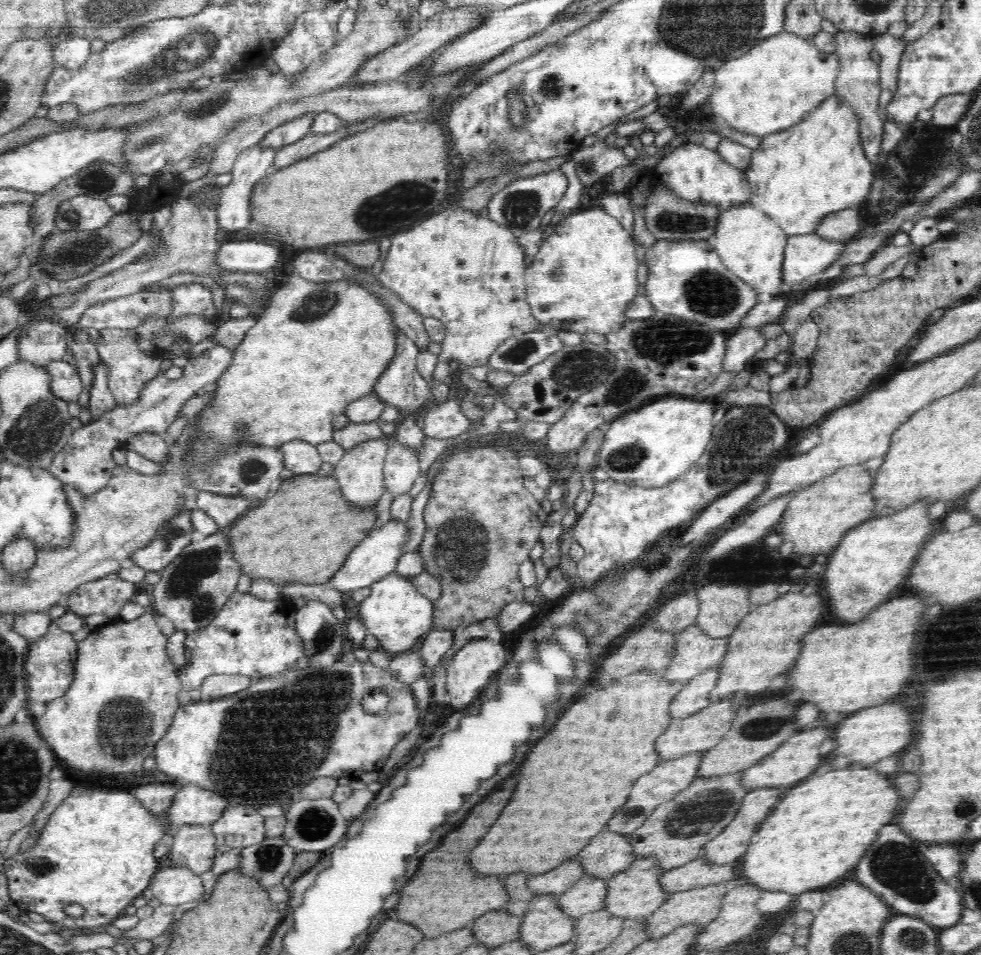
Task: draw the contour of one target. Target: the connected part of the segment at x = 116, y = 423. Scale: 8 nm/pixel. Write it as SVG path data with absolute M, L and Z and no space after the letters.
M218 345L201 353L201 355L190 358L185 365L184 375L178 380L168 380L165 375L156 376L144 386L140 398L134 404L112 408L106 414L102 414L96 422L83 425L75 429L70 436L66 447L56 454L49 471L58 480L72 485L80 495L91 495L102 490L110 480L115 464L112 452L116 448L123 447L124 442L132 436L144 432L153 434L164 434L179 416L182 406L196 395L196 391L212 384L222 376L232 360L232 349Z

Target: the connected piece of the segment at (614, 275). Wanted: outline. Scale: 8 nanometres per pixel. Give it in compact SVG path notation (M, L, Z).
M603 208L575 210L564 216L555 226L554 232L542 242L531 265L525 270L526 298L532 316L550 332L570 330L583 336L588 332L604 335L616 332L628 322L625 310L638 292L636 272L639 262L635 255L637 245L620 221Z

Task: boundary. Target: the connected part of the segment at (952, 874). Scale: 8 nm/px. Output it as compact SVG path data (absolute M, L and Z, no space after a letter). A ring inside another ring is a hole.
M888 824L856 866L856 880L881 896L893 912L918 916L932 926L949 928L960 923L964 908L956 882L963 856L964 852L960 854L952 844L934 844L928 848L924 842L916 842L908 836L899 825Z

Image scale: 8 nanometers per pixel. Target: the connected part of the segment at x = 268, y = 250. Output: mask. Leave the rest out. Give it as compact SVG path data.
M256 240L228 241L220 244L216 252L216 263L228 272L241 272L245 275L277 270L280 260L278 247Z

